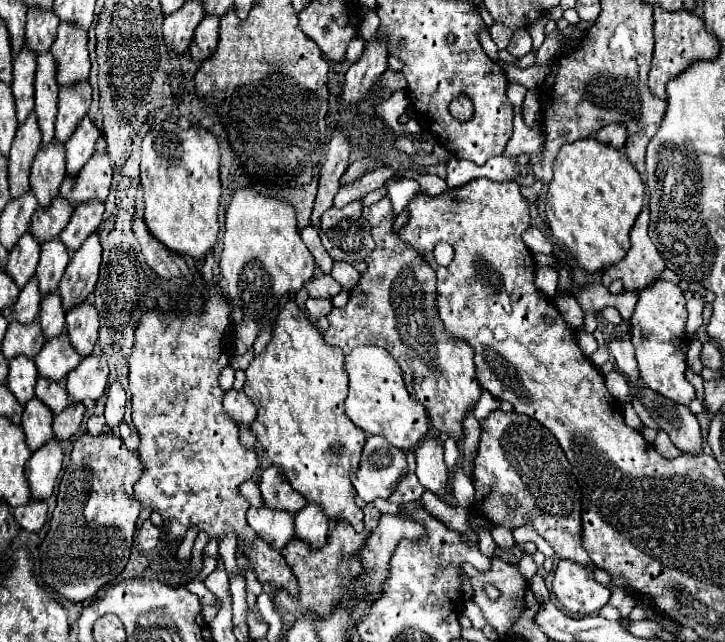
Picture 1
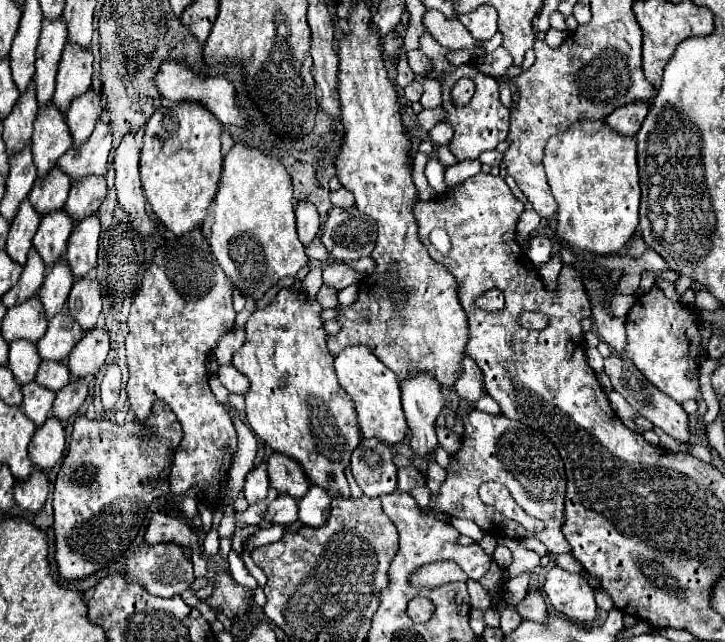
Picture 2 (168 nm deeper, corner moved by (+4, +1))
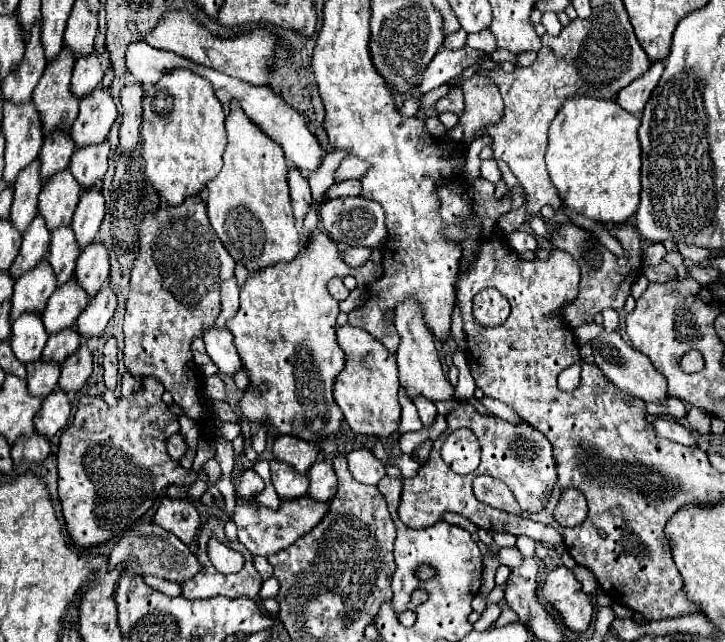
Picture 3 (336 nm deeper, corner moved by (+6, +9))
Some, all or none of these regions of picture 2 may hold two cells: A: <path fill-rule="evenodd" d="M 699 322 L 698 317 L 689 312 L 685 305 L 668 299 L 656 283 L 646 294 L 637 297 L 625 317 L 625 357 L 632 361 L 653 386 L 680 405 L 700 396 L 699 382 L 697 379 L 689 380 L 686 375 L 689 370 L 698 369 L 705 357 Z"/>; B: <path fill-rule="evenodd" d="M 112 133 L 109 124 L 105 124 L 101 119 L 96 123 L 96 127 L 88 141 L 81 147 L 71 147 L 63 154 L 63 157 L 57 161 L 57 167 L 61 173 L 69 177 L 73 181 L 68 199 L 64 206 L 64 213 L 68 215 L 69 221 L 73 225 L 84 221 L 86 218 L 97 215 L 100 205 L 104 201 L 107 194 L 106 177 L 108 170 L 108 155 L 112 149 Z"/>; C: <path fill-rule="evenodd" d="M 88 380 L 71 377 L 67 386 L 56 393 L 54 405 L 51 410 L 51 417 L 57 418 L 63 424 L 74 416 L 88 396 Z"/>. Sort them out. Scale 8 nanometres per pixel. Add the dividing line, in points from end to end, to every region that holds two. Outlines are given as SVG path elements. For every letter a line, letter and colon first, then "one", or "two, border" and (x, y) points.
A: one
B: two, border (104, 176), (91, 175), (81, 180), (73, 181)
C: one

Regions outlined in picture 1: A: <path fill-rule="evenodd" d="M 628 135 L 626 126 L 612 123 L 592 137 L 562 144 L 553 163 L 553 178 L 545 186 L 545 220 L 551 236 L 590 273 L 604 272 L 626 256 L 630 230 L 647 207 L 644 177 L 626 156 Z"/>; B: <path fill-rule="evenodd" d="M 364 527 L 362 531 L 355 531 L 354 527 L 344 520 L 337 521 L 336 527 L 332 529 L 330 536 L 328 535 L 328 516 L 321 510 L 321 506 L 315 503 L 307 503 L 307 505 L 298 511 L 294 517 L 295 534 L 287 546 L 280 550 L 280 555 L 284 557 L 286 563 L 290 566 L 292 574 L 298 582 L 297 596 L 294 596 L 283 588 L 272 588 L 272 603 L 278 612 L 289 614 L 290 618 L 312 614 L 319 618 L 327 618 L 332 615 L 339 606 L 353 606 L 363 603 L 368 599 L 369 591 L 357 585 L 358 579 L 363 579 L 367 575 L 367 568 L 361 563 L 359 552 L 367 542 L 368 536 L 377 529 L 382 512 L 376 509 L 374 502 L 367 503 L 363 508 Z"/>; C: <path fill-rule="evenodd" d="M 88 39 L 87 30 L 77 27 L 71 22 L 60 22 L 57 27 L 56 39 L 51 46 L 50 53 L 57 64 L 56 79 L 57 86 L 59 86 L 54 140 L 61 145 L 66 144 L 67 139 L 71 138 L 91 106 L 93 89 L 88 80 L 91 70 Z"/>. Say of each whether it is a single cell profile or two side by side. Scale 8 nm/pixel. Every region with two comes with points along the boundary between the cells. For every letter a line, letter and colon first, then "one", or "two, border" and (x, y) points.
A: two, border (593, 136), (602, 143), (616, 148), (624, 148)
B: two, border (329, 536), (319, 549), (313, 549), (301, 538), (293, 537)
C: two, border (87, 80), (75, 82), (72, 85), (59, 86)

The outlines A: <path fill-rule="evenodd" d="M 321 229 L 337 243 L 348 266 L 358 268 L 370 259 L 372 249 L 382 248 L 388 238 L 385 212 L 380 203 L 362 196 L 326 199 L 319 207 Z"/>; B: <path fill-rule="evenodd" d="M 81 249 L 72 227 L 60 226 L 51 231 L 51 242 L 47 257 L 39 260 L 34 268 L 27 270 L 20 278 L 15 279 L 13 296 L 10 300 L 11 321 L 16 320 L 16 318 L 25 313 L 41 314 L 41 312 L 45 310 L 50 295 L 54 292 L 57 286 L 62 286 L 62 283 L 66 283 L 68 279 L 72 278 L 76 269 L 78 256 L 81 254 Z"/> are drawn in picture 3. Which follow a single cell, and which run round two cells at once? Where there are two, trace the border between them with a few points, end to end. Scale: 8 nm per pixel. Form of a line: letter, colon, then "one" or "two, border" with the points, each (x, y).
A: two, border (373, 248), (349, 246), (342, 252)
B: two, border (47, 257), (53, 269), (57, 285)

